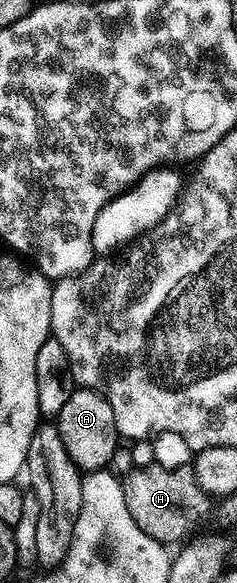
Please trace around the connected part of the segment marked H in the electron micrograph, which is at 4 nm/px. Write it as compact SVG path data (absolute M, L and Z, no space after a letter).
M158 462L129 469L122 480L124 499L140 529L157 541L170 543L183 538L204 516L210 514L210 496L196 481L190 464L165 468Z

